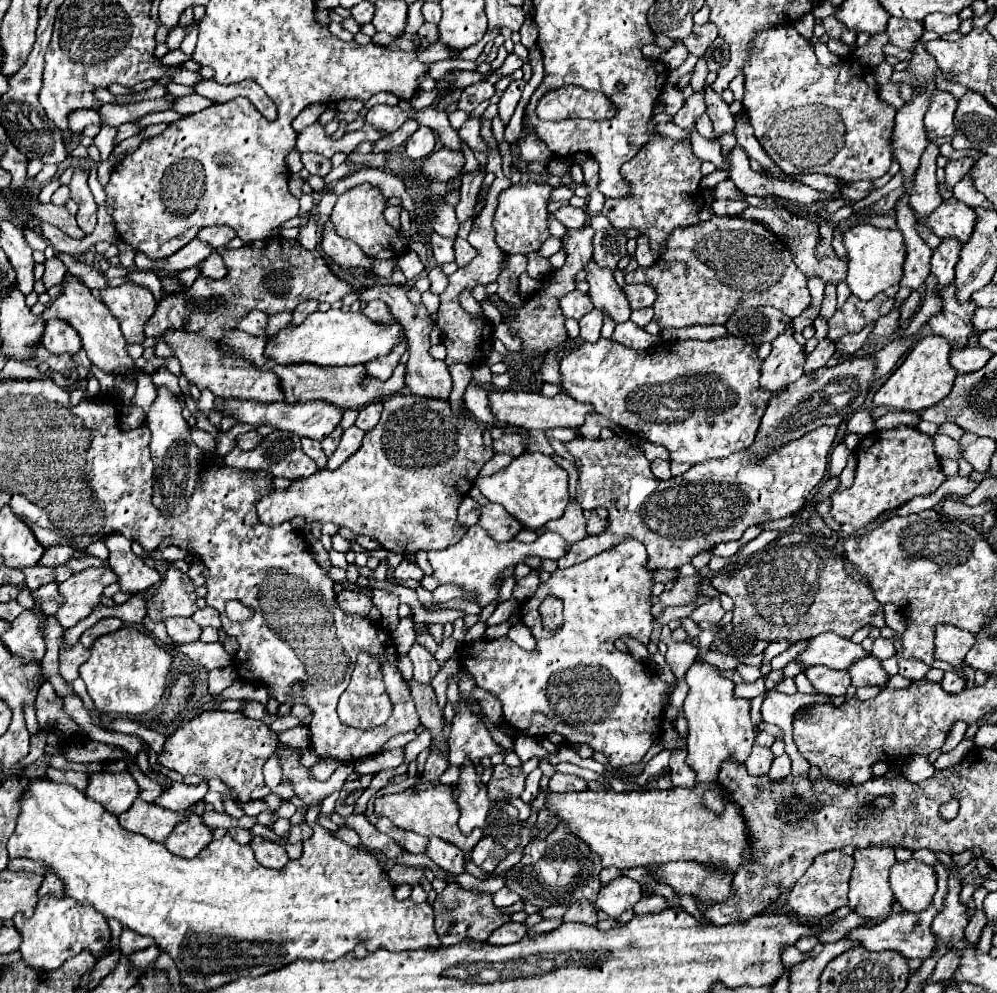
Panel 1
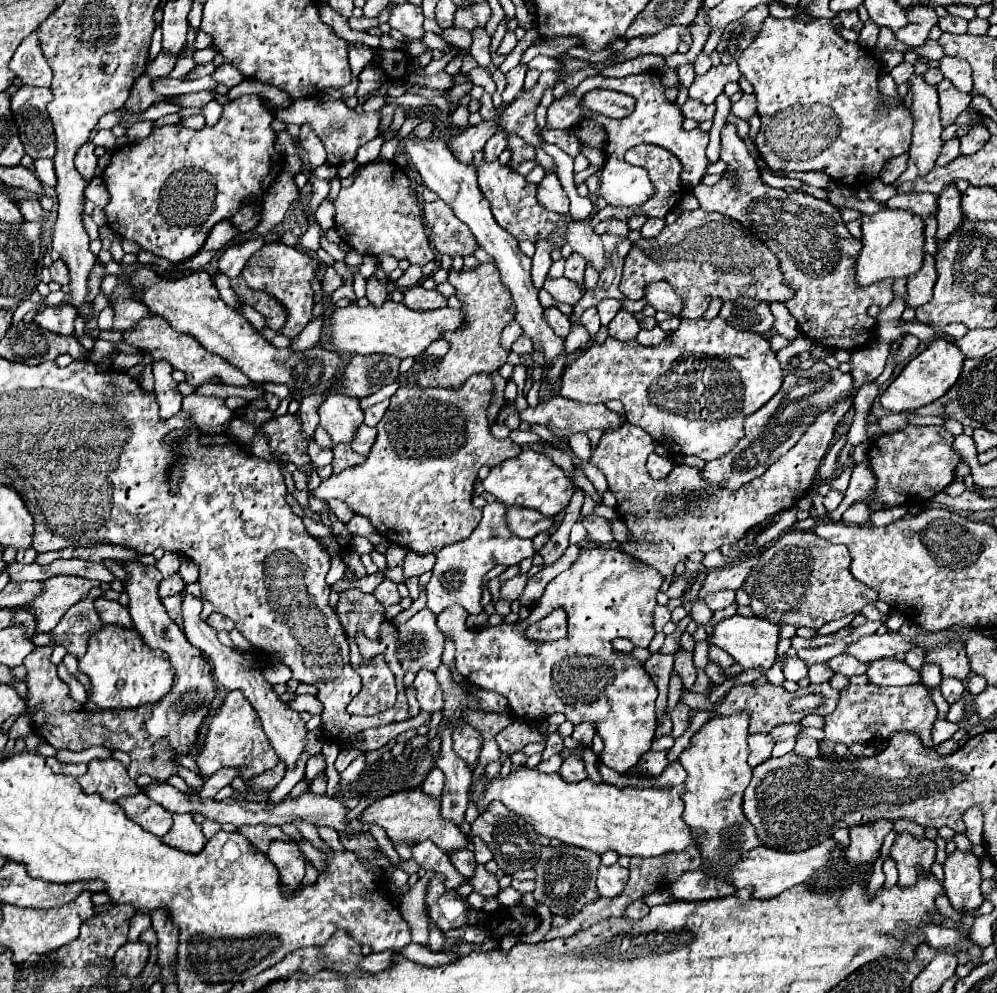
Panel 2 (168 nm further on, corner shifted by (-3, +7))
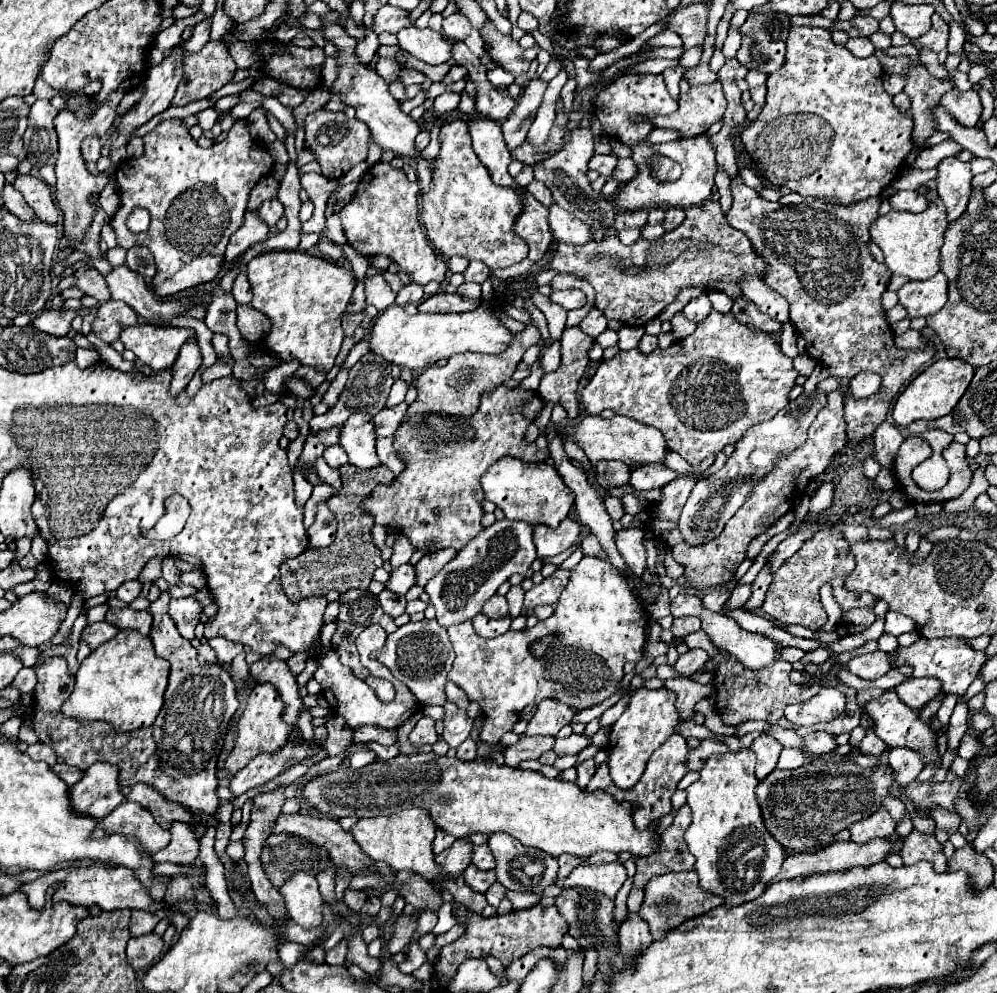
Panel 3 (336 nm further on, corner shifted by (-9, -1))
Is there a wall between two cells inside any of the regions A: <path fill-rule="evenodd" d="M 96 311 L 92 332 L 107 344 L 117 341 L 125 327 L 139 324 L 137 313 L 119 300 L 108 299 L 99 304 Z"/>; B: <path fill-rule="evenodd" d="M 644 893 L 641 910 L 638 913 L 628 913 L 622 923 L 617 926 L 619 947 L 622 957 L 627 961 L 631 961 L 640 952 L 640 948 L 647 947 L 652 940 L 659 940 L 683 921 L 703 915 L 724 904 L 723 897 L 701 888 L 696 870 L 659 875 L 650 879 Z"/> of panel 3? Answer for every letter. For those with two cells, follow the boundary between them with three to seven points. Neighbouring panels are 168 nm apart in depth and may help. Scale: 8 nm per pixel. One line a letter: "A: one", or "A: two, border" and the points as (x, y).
A: one
B: two, border (638, 911), (638, 914), (647, 923), (653, 939)

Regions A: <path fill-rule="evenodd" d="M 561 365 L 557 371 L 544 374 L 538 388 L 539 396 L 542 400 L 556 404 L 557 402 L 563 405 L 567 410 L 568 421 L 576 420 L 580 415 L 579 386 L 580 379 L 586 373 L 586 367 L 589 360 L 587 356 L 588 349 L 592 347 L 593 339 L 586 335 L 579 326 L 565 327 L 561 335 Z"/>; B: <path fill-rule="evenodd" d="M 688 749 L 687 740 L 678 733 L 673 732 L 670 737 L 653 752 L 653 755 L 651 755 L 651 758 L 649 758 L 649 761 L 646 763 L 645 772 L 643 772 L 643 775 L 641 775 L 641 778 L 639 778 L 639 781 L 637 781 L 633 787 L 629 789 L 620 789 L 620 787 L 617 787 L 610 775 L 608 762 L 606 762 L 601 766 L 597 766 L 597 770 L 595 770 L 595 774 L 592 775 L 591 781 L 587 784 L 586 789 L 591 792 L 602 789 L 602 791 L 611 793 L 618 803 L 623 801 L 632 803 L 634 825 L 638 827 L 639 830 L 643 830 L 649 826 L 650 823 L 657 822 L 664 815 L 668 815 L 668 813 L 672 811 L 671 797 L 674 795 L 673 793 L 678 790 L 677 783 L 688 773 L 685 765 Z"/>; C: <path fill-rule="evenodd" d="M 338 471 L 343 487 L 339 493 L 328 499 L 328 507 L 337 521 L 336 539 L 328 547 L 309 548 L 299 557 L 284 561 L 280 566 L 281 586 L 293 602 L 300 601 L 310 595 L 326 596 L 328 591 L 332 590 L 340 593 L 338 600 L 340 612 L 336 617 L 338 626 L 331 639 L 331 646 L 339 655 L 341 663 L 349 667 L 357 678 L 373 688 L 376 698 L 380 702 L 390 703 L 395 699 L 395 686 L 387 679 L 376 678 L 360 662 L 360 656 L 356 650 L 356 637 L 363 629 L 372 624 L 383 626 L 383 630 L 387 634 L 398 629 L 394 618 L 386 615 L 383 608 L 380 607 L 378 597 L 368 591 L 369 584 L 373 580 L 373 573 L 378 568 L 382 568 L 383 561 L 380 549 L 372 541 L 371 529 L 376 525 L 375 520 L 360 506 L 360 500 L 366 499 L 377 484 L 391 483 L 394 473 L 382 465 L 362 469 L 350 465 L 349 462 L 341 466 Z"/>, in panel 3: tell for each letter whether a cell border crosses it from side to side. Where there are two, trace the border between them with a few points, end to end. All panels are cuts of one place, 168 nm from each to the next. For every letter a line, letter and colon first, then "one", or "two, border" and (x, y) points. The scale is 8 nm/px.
A: one
B: one
C: two, border (367, 590), (354, 588), (340, 594)

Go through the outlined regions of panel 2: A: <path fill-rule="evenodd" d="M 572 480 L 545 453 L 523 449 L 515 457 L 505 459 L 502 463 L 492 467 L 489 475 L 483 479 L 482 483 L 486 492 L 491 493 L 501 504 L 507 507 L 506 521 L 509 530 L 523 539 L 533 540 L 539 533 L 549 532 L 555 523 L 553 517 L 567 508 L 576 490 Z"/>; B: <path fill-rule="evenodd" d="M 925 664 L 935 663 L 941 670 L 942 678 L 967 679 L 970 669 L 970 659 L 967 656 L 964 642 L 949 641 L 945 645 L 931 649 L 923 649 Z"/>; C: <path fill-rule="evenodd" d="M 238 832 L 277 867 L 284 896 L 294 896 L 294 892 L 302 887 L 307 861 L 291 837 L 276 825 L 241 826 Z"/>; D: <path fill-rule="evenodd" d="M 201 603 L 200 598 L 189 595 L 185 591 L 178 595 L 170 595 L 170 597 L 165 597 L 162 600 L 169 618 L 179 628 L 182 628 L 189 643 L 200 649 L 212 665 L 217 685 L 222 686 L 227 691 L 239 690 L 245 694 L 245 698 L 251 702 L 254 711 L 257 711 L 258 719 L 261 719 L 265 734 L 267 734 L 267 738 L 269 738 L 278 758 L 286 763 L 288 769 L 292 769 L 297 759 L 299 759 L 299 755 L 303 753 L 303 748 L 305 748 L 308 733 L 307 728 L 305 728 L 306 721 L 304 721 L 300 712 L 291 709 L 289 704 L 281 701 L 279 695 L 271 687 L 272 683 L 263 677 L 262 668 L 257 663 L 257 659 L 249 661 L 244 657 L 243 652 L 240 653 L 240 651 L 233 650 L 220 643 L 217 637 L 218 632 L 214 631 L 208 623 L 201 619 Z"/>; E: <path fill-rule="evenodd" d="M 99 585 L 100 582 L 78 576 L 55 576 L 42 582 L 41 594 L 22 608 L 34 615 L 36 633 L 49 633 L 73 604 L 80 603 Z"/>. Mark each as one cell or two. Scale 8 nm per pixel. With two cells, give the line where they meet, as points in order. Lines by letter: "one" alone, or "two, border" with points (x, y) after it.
A: two, border (507, 507), (517, 505), (533, 508), (552, 518)
B: one
C: two, border (291, 841), (274, 839), (268, 846), (267, 854)
D: two, border (180, 594), (181, 611), (183, 627)
E: one

